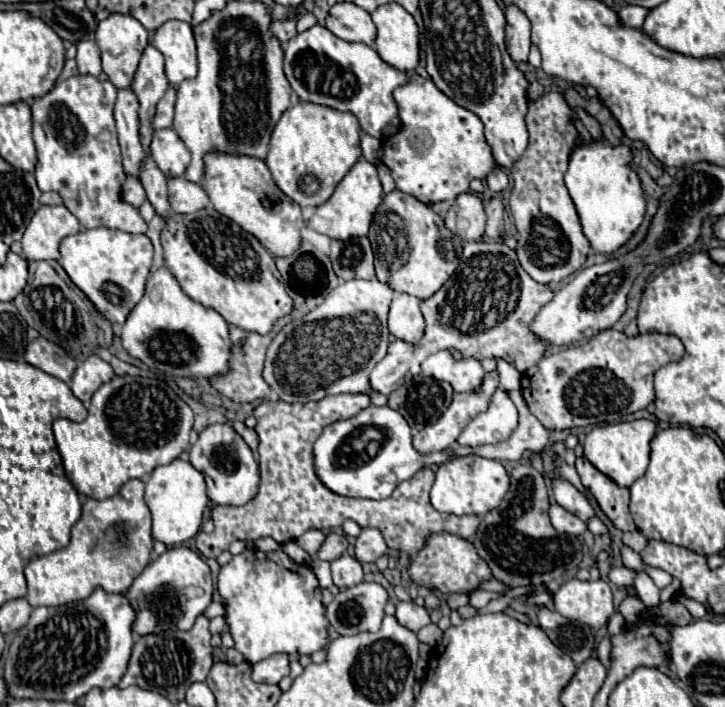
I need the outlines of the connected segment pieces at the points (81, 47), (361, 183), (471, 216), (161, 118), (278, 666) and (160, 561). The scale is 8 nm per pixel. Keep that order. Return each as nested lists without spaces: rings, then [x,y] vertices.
[[[83,40],[77,44],[75,62],[77,62],[79,74],[91,74],[91,76],[101,74],[101,54],[93,40]]]
[[[361,158],[347,172],[347,176],[337,184],[331,198],[315,208],[315,214],[307,222],[307,226],[333,240],[349,240],[353,236],[367,236],[373,214],[375,214],[381,198],[383,198],[383,190],[381,190],[381,182],[377,176],[377,168],[371,162],[367,162],[365,158]]]
[[[463,192],[455,198],[453,206],[443,216],[445,226],[469,240],[481,240],[485,230],[485,210],[479,194]]]
[[[169,88],[165,92],[165,96],[161,98],[161,102],[157,104],[157,112],[155,112],[155,120],[153,126],[155,128],[171,128],[173,126],[173,108],[175,108],[175,88]]]
[[[273,654],[257,664],[253,664],[253,680],[277,684],[283,676],[289,674],[289,658],[285,654]]]
[[[177,546],[157,556],[131,584],[127,590],[127,598],[137,610],[137,620],[133,630],[139,634],[157,634],[165,628],[189,630],[199,614],[209,606],[213,596],[213,580],[207,562],[199,556],[199,552]]]

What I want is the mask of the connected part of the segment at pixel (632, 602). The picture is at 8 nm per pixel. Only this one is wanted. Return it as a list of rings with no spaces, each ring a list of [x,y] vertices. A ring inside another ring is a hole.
[[[627,596],[623,602],[621,602],[621,606],[619,606],[619,612],[625,616],[625,620],[629,622],[629,624],[635,624],[637,622],[637,618],[639,618],[639,614],[645,610],[645,604],[637,598],[637,596]]]

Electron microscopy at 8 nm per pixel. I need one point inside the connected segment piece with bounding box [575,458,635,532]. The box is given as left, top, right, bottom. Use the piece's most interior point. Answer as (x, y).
(614, 500)

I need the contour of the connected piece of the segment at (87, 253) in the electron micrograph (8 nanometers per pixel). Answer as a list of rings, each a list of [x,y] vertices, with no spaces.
[[[93,228],[81,230],[75,236],[67,236],[61,242],[61,260],[59,264],[65,268],[69,278],[75,282],[77,288],[85,292],[85,296],[95,304],[95,308],[105,314],[113,324],[123,324],[135,304],[143,298],[145,280],[149,276],[149,268],[153,262],[153,244],[145,234],[129,234],[115,228]]]

